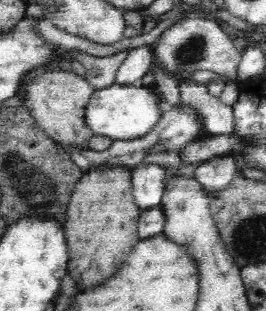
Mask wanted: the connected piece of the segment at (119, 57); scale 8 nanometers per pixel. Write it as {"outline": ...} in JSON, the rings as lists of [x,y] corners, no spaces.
{"outline":[[[78,50],[65,52],[71,60],[78,60],[86,68],[85,78],[94,90],[105,89],[114,83],[114,74],[118,70],[122,60],[128,56],[128,51],[122,51],[110,56],[110,58],[92,57]]]}

